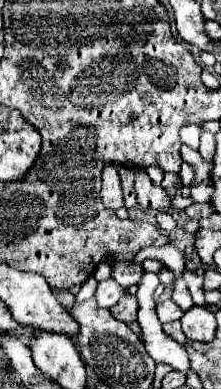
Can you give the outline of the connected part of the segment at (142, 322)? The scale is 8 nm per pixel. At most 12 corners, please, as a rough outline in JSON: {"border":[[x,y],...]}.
{"border":[[157,273],[137,285],[137,325],[155,363],[189,373],[187,351],[161,329]]}

